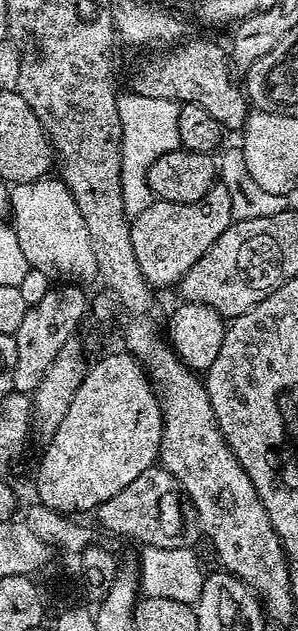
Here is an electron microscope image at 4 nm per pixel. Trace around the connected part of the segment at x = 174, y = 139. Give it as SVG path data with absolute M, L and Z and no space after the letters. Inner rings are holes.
M133 91L127 92L127 94L127 97L122 95L118 99L120 127L122 128L122 195L127 214L133 215L144 211L144 207L148 207L152 200L150 184L146 178L152 163L156 163L156 159L160 159L160 155L168 155L173 149L179 148L180 105L179 102L168 99L148 99Z

